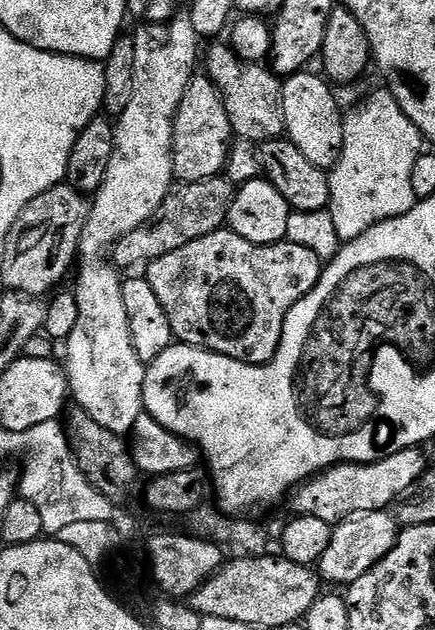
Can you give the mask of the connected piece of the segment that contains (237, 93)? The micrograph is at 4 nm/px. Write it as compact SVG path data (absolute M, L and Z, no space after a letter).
M226 43L212 46L207 53L205 50L204 73L218 89L235 134L243 141L255 143L281 138L286 132L282 81L278 74L265 64L262 66L254 61L245 61L233 52L237 53Z

